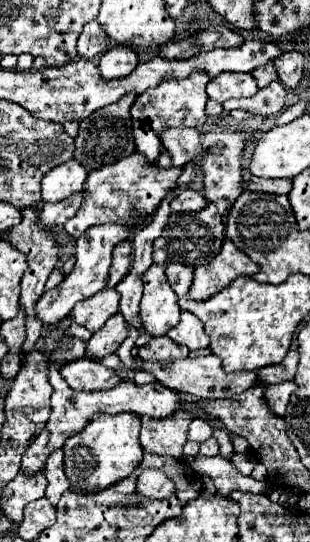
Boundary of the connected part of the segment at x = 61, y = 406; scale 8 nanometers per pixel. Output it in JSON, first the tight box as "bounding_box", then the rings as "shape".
{"bounding_box":[22,364,184,474],"shape":[[[48,364],[48,380],[54,388],[52,394],[52,414],[48,424],[44,426],[44,430],[36,436],[36,440],[28,446],[24,458],[22,458],[22,470],[28,474],[34,474],[38,470],[44,468],[46,458],[52,450],[62,448],[64,440],[78,434],[86,422],[92,418],[92,414],[96,412],[106,412],[106,414],[120,414],[120,412],[134,412],[140,416],[152,416],[152,418],[164,418],[164,416],[172,416],[172,412],[178,412],[180,408],[184,408],[184,402],[178,398],[176,392],[172,392],[170,388],[164,388],[160,382],[152,382],[152,384],[144,384],[144,386],[136,386],[130,380],[122,380],[118,386],[104,390],[104,392],[76,392],[72,390],[66,380],[60,376],[56,364]]]}

